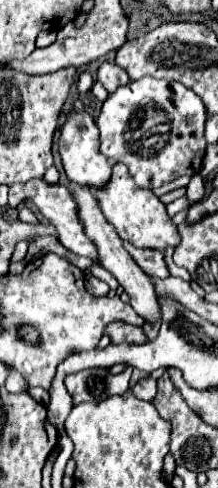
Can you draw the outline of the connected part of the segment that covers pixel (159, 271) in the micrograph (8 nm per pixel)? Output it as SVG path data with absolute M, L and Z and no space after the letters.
M125 243L125 249L131 253L131 257L135 259L135 263L137 263L145 273L149 273L151 277L157 277L157 279L169 277L169 269L167 269L167 263L165 263L161 251L137 249L137 247L133 247L131 243Z

